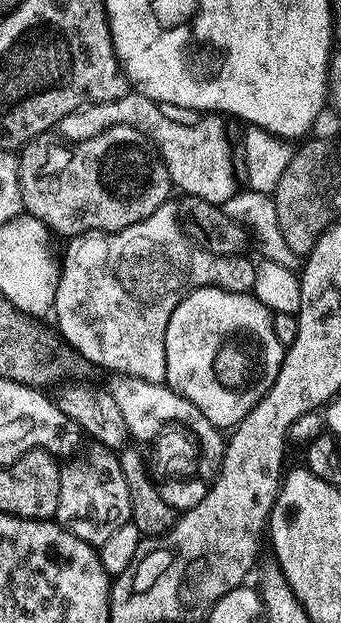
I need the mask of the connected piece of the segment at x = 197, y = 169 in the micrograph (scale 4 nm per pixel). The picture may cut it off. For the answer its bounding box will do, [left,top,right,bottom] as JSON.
[58,91,238,206]

